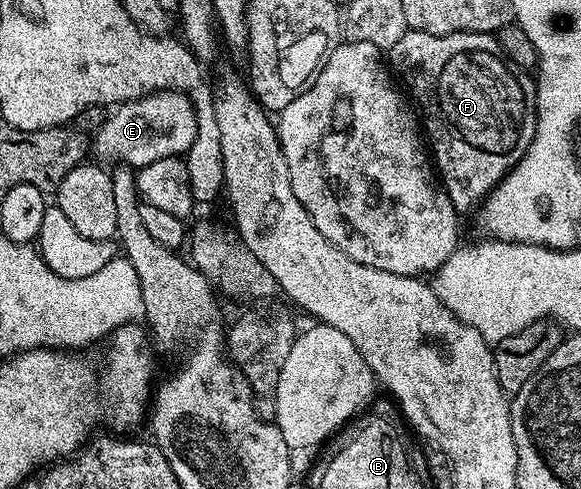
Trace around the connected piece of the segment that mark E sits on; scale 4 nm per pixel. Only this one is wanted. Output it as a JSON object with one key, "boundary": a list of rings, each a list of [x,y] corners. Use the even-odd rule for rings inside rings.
{"boundary":[[[173,90],[149,92],[147,96],[142,96],[139,100],[127,100],[125,104],[119,104],[111,111],[108,120],[93,133],[92,152],[93,155],[99,156],[95,156],[99,161],[118,160],[114,162],[121,162],[123,165],[137,170],[152,162],[160,162],[160,158],[181,157],[183,154],[189,153],[197,133],[198,119],[189,96]]]}

